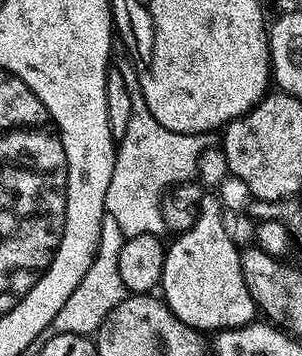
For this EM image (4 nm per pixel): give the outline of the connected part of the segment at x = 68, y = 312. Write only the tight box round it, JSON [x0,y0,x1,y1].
[52,217,128,336]

